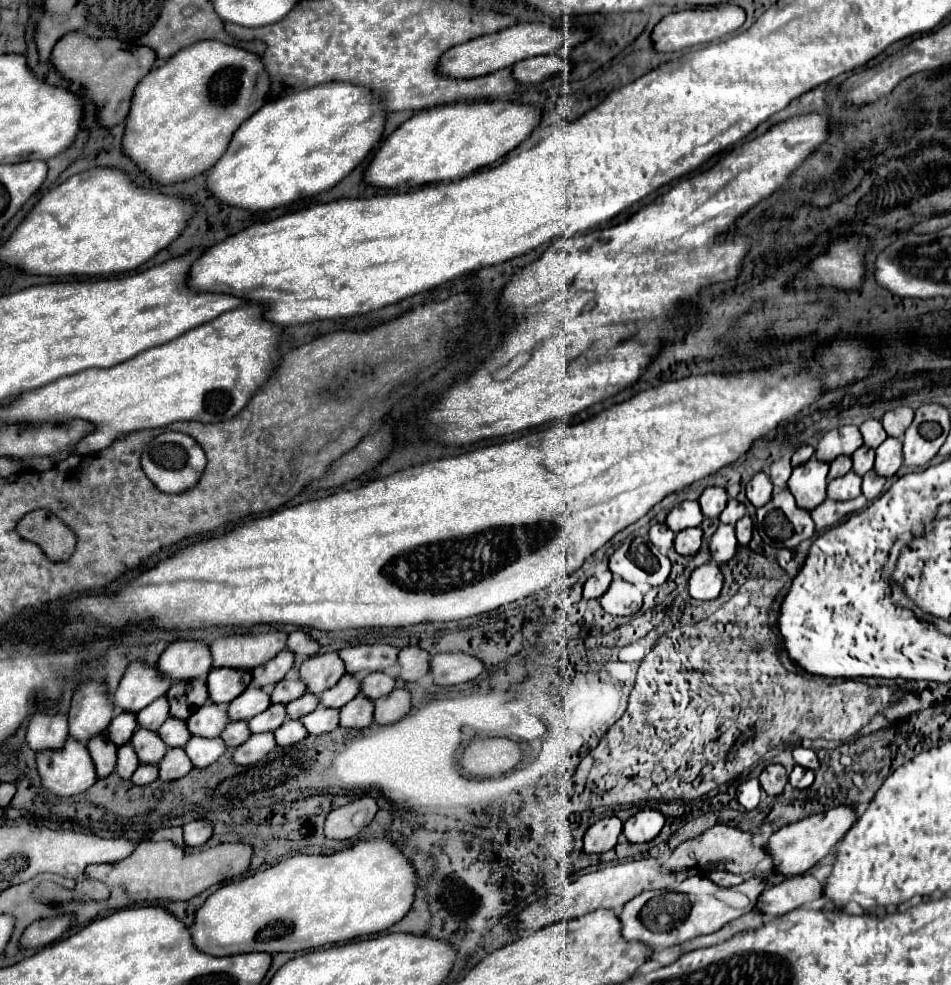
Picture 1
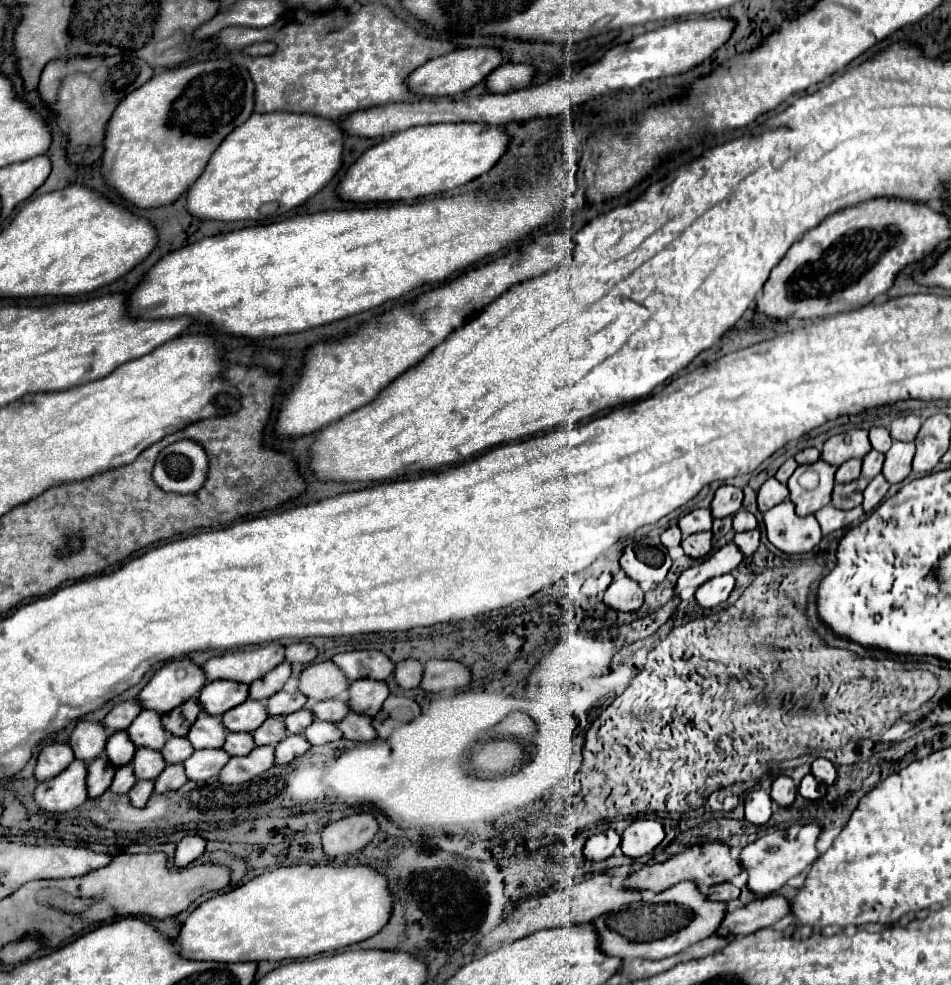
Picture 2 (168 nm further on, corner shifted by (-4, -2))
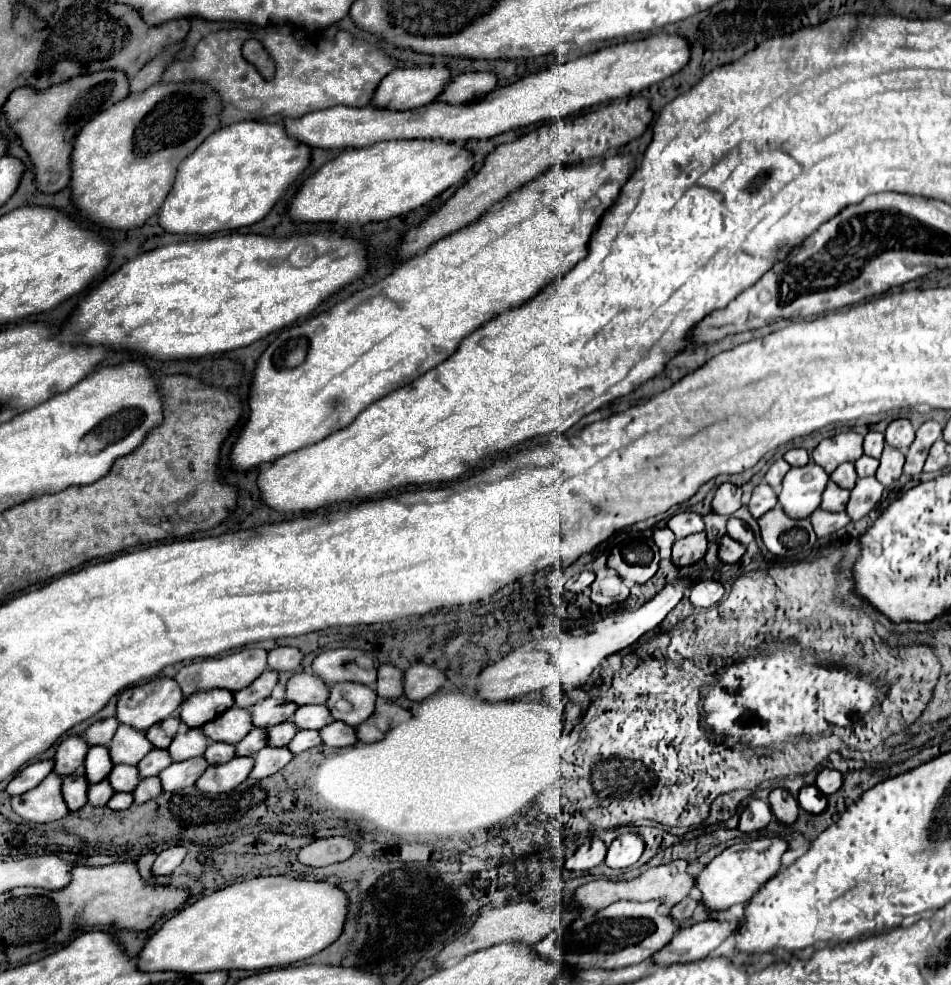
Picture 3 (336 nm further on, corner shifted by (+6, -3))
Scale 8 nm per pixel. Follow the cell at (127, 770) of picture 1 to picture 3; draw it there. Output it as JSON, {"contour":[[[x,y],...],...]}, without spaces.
{"contour":[[[109,780],[89,786],[89,804],[93,806],[105,806],[111,796],[113,796],[113,788],[109,786]]]}

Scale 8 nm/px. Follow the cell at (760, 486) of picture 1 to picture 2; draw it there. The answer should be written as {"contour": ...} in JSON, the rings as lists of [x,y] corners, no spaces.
{"contour":[[[769,477],[769,479],[761,485],[761,489],[759,489],[759,493],[757,493],[757,505],[759,505],[759,511],[761,511],[761,513],[769,511],[769,509],[775,507],[777,503],[785,501],[787,495],[789,495],[787,485],[779,483],[775,477]]]}

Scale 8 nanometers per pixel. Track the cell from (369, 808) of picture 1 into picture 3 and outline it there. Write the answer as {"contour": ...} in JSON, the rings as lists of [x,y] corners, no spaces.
{"contour":[[[331,836],[313,840],[309,846],[301,848],[299,860],[307,866],[329,866],[335,862],[345,862],[357,852],[357,844],[347,836]]]}

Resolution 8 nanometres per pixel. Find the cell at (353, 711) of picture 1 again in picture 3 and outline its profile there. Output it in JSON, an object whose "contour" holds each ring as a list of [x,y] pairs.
{"contour":[[[333,722],[325,728],[321,728],[319,734],[321,734],[325,746],[339,746],[341,748],[341,746],[351,746],[351,744],[359,742],[355,728],[347,726],[345,722]]]}

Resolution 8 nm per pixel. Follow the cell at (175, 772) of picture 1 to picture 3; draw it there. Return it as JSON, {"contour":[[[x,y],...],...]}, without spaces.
{"contour":[[[151,776],[151,778],[143,778],[143,782],[137,784],[137,788],[133,790],[133,798],[135,798],[135,804],[145,804],[157,798],[161,792],[163,792],[161,780],[157,776]]]}

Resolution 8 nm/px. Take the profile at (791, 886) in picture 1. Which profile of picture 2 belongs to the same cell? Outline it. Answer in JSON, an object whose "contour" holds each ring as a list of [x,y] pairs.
{"contour":[[[769,895],[763,899],[755,899],[751,903],[747,903],[741,909],[729,911],[717,933],[731,933],[731,935],[749,935],[755,933],[763,927],[773,925],[775,921],[779,921],[781,917],[789,915],[789,901],[783,895]]]}

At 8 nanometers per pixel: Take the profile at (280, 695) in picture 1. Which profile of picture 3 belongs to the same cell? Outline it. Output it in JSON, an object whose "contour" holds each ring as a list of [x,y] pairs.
{"contour":[[[271,696],[249,708],[253,716],[253,724],[259,728],[271,728],[275,724],[281,724],[289,720],[295,710],[297,710],[297,704],[287,700],[275,700]]]}

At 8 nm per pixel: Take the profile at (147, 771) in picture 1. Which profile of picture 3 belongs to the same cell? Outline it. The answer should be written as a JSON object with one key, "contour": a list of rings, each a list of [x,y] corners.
{"contour":[[[115,792],[113,798],[107,802],[107,806],[113,808],[113,810],[127,810],[131,804],[133,804],[131,792]]]}

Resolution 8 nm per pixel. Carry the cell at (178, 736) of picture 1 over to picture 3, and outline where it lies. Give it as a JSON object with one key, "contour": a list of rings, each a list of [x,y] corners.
{"contour":[[[153,748],[139,764],[139,774],[141,778],[149,778],[149,776],[157,776],[161,770],[165,770],[171,764],[171,754],[169,750],[161,750],[161,748]]]}

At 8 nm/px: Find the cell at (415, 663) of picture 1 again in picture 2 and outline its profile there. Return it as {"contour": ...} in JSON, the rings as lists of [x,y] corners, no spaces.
{"contour":[[[415,659],[399,661],[395,665],[395,673],[393,675],[395,675],[395,683],[401,689],[415,689],[415,687],[419,687],[421,677],[423,677],[423,663],[419,663]]]}

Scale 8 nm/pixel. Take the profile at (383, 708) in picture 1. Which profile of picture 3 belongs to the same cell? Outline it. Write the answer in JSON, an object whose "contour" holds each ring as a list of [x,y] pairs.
{"contour":[[[379,700],[377,708],[373,712],[373,716],[369,720],[365,720],[363,724],[357,726],[357,734],[361,742],[379,742],[385,732],[401,722],[405,722],[407,718],[411,718],[411,712],[397,706],[391,700]]]}

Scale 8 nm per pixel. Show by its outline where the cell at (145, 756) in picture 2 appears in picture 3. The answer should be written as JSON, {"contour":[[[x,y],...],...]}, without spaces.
{"contour":[[[117,764],[109,774],[109,782],[115,792],[133,792],[135,786],[141,782],[141,776],[137,772],[137,766]]]}

